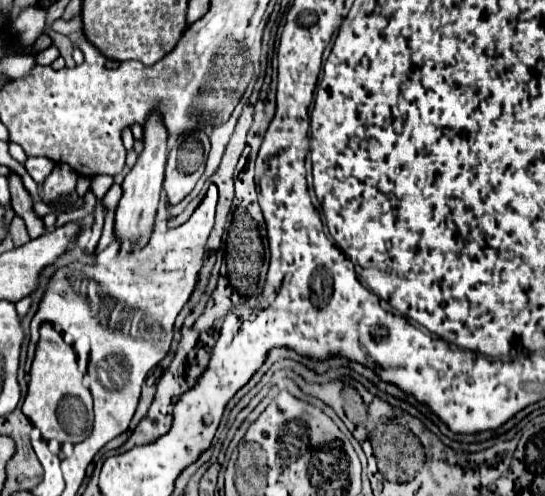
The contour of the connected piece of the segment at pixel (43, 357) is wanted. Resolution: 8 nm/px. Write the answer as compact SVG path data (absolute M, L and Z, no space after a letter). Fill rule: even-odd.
M44 323L40 327L40 343L38 343L38 349L36 349L36 357L34 357L34 363L32 363L32 369L30 369L30 383L28 383L28 395L24 399L24 405L22 405L22 413L32 421L32 425L36 429L40 429L42 437L46 441L50 439L56 439L58 443L80 443L86 435L86 429L84 431L78 431L78 429L72 429L68 431L64 425L62 425L62 419L58 415L58 405L60 401L66 397L66 395L76 395L80 397L80 403L84 405L84 415L86 417L92 417L92 395L90 391L82 385L82 373L78 369L78 363L76 363L76 353L74 349L64 343L62 335L48 323Z

